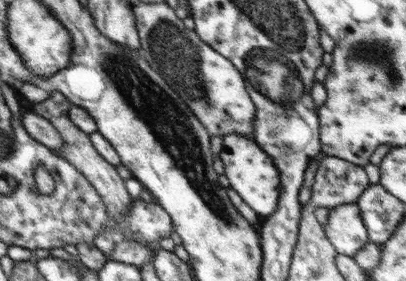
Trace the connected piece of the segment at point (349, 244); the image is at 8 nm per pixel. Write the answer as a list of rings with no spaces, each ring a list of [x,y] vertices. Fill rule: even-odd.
[[[356,203],[340,204],[329,209],[324,228],[338,254],[353,257],[369,243],[369,236]]]

